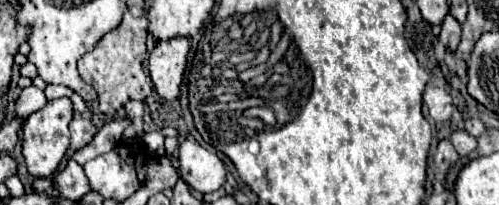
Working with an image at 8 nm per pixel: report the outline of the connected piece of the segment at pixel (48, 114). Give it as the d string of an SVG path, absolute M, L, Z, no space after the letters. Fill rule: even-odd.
M71 98L49 100L41 110L33 112L23 126L23 156L31 176L51 176L69 148L69 122L73 120Z

